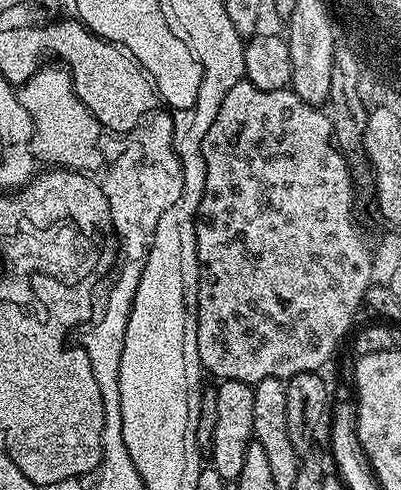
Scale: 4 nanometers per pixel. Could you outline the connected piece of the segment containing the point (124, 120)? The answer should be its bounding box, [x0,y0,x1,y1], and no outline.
[32,20,157,133]

